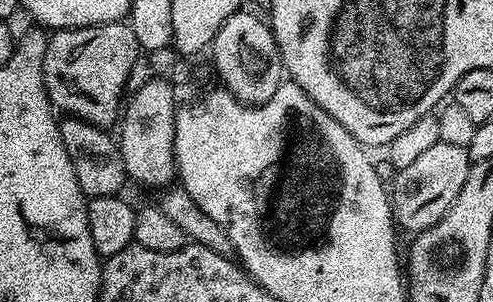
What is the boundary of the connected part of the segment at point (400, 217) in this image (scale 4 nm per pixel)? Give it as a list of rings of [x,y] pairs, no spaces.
[[[440,142],[429,146],[425,154],[420,154],[410,166],[398,169],[395,178],[389,184],[391,197],[391,215],[398,227],[410,234],[418,234],[429,230],[443,215],[449,206],[453,206],[453,198],[461,194],[461,186],[465,186],[465,178],[469,174],[473,161],[467,156],[467,149],[453,146],[449,142]]]

